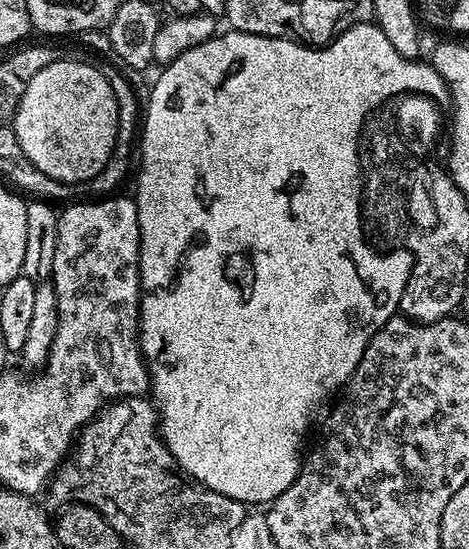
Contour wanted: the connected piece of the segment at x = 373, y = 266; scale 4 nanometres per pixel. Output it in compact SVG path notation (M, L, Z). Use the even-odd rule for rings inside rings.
M362 23L362 24L359 24L359 25L353 25L353 26L352 26L352 27L351 27L351 28L350 28L350 29L346 29L346 30L345 30L345 32L343 32L343 33L340 33L340 34L339 34L339 36L337 36L337 37L334 37L334 38L333 38L333 40L332 40L332 41L330 41L330 42L329 42L329 44L328 44L328 45L322 45L322 46L320 46L320 47L310 47L310 46L307 46L307 45L302 45L302 44L301 44L301 42L300 42L300 41L288 41L288 40L287 40L287 38L285 38L285 37L264 37L264 36L263 36L263 35L251 35L251 34L250 34L250 33L239 33L239 32L236 32L236 31L221 31L221 32L218 32L218 33L217 33L217 34L216 34L216 36L213 36L213 37L212 37L212 38L210 38L210 40L209 40L209 41L205 41L205 42L201 42L201 43L199 43L199 45L198 45L198 46L195 46L195 47L191 47L191 48L190 48L190 49L188 49L188 50L186 50L186 52L185 52L185 53L183 53L183 54L181 54L181 55L179 55L179 57L178 57L178 58L176 58L176 59L174 59L174 61L173 61L173 62L171 62L171 63L169 63L169 64L166 64L166 65L165 65L165 66L164 66L164 68L162 68L162 69L161 69L161 70L160 70L160 71L162 71L162 73L161 73L161 74L159 74L159 75L158 75L158 77L157 77L157 82L155 82L155 83L154 83L154 85L153 85L153 90L151 90L151 91L150 91L150 93L149 93L149 106L147 106L147 105L145 105L145 106L144 106L144 109L143 109L143 128L142 128L142 129L141 129L141 130L140 130L140 133L139 133L139 145L140 145L140 141L141 141L141 170L139 170L139 171L138 171L138 173L137 173L137 193L136 193L136 192L135 192L135 200L136 200L136 203L137 203L137 218L138 218L138 219L139 219L139 235L140 235L140 236L141 236L141 258L140 258L140 259L139 259L139 271L140 271L140 272L141 272L141 304L140 304L140 307L141 307L141 316L140 316L140 318L139 318L139 328L138 328L138 330L137 330L137 342L139 342L139 343L140 343L140 345L141 345L141 353L142 353L142 354L143 354L143 356L145 356L145 365L146 365L146 367L148 367L148 369L149 369L149 384L150 384L150 386L151 386L151 397L152 397L152 400L153 400L153 401L154 401L154 402L155 402L155 408L156 408L156 411L157 411L157 415L158 415L158 418L159 418L159 432L160 432L160 435L161 435L161 439L162 439L162 441L164 441L164 442L165 442L165 446L167 446L167 447L168 447L168 448L169 448L169 450L170 450L170 451L171 451L171 455L172 455L172 456L173 456L173 457L174 457L174 458L175 458L175 459L176 459L176 461L177 461L177 466L178 466L178 467L180 467L180 468L181 468L181 471L182 471L182 473L184 473L184 474L185 474L185 476L186 476L186 477L188 477L188 478L190 478L190 479L192 479L192 480L195 480L195 481L198 481L198 482L199 482L199 483L203 483L203 484L204 484L204 485L206 485L206 486L207 486L207 487L211 487L211 491L219 491L219 495L227 495L227 496L228 496L228 497L230 497L230 498L231 498L231 499L235 499L235 500L236 500L236 501L244 501L244 502L245 502L245 504L246 504L246 506L249 506L249 507L253 507L253 505L261 505L261 504L263 504L263 505L262 505L262 506L264 506L264 505L265 505L265 504L266 504L266 503L272 503L272 501L274 501L274 499L275 499L275 498L277 498L277 497L278 497L278 496L279 496L279 495L283 495L283 491L287 491L287 487L291 487L291 483L295 483L295 479L296 479L296 478L297 478L297 475L298 475L298 473L300 473L300 471L301 471L301 467L302 467L302 464L303 464L303 452L302 452L302 453L301 453L301 444L303 444L303 443L304 443L304 441L305 441L305 432L307 432L307 431L308 431L308 429L309 429L309 424L311 424L311 423L312 423L312 421L313 421L313 412L315 412L315 411L316 411L316 409L317 409L317 408L319 408L319 407L320 407L320 405L321 405L321 404L323 404L323 403L324 403L324 401L325 401L325 400L327 400L327 399L328 399L328 397L329 397L329 396L331 396L331 395L332 395L332 393L333 393L333 392L335 392L335 391L336 391L336 389L337 389L337 388L338 388L338 389L337 389L337 392L338 392L338 390L340 390L340 389L341 389L341 388L342 388L342 387L344 387L344 386L346 386L346 385L348 385L348 383L349 383L349 378L350 378L350 377L352 377L352 376L353 376L353 372L354 372L354 371L355 371L355 367L359 367L359 359L363 359L363 351L367 351L367 343L368 343L368 342L369 342L369 341L370 341L370 339L371 339L371 338L373 338L373 336L374 336L374 335L376 335L376 333L378 333L378 332L379 332L379 330L380 330L380 329L382 329L382 327L384 327L384 326L385 326L385 325L386 325L386 324L387 324L387 323L388 323L388 321L389 321L389 320L391 320L391 318L392 318L392 317L393 317L393 316L394 316L394 315L395 315L395 314L396 314L396 313L397 313L397 312L398 312L398 310L400 310L400 308L401 308L401 296L402 296L402 295L403 295L403 287L407 287L407 279L408 279L408 278L409 278L409 276L410 276L410 275L411 275L411 271L412 271L412 270L413 270L413 262L414 262L414 260L413 260L413 257L405 257L405 253L393 253L393 257L373 257L373 253L369 253L369 249L365 249L365 245L361 245L361 229L357 229L357 157L356 157L356 155L354 155L354 153L353 153L353 141L357 141L357 125L361 125L361 119L362 119L362 118L363 118L363 116L364 116L364 115L365 115L365 112L366 112L366 111L368 111L368 109L373 109L373 106L377 106L377 101L381 101L381 97L385 97L385 96L387 96L387 94L388 94L388 93L397 93L397 89L422 89L422 90L423 90L423 91L424 91L424 92L428 92L428 93L437 93L437 94L441 94L441 97L450 97L450 95L449 95L449 86L448 86L448 85L446 85L446 83L445 83L445 81L444 81L444 80L443 80L443 78L442 78L442 77L441 77L441 75L440 75L440 73L439 73L439 71L438 71L438 70L437 70L437 68L435 68L435 66L433 66L433 65L432 65L432 63L430 63L430 62L429 62L429 61L428 61L428 60L425 60L425 59L414 59L414 58L412 58L412 57L404 57L404 56L403 56L403 55L399 55L399 51L395 51L395 47L391 47L391 39L387 39L387 35L383 35L383 31L382 31L382 30L381 30L381 29L380 29L380 28L379 28L379 27L378 27L378 26L377 26L377 24L375 24L375 23Z

